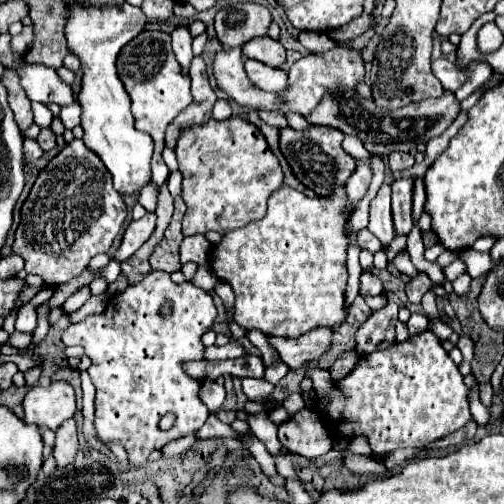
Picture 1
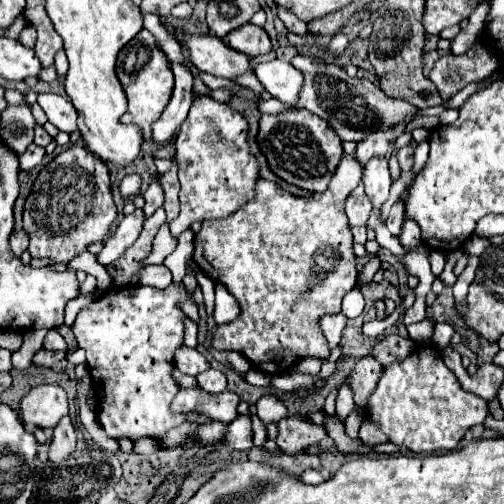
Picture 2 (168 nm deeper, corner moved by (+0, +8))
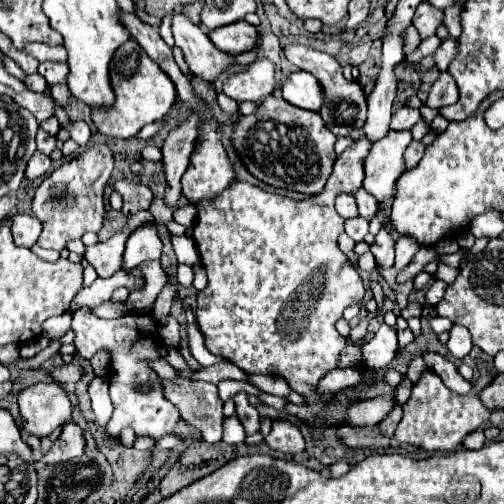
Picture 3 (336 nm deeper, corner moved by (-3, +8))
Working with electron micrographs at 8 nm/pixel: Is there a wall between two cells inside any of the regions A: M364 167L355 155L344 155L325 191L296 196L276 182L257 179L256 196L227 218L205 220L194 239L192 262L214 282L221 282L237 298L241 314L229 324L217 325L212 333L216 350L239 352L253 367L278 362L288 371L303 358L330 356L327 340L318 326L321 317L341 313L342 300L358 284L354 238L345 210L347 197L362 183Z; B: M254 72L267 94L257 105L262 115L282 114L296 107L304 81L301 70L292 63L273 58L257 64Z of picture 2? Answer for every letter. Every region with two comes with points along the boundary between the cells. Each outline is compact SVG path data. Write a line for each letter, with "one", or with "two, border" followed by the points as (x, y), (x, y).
A: one
B: two, border (267, 96), (276, 97), (284, 101), (289, 107)

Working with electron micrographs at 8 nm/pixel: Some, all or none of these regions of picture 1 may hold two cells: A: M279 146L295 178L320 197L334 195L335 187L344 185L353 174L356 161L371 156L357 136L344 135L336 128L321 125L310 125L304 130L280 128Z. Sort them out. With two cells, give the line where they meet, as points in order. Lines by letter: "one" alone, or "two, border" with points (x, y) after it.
A: two, border (344, 135), (341, 147), (355, 161)

